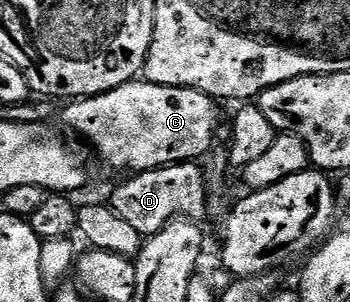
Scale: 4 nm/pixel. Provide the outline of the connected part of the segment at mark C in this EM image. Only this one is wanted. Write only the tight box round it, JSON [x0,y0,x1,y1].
[64,80,216,172]

